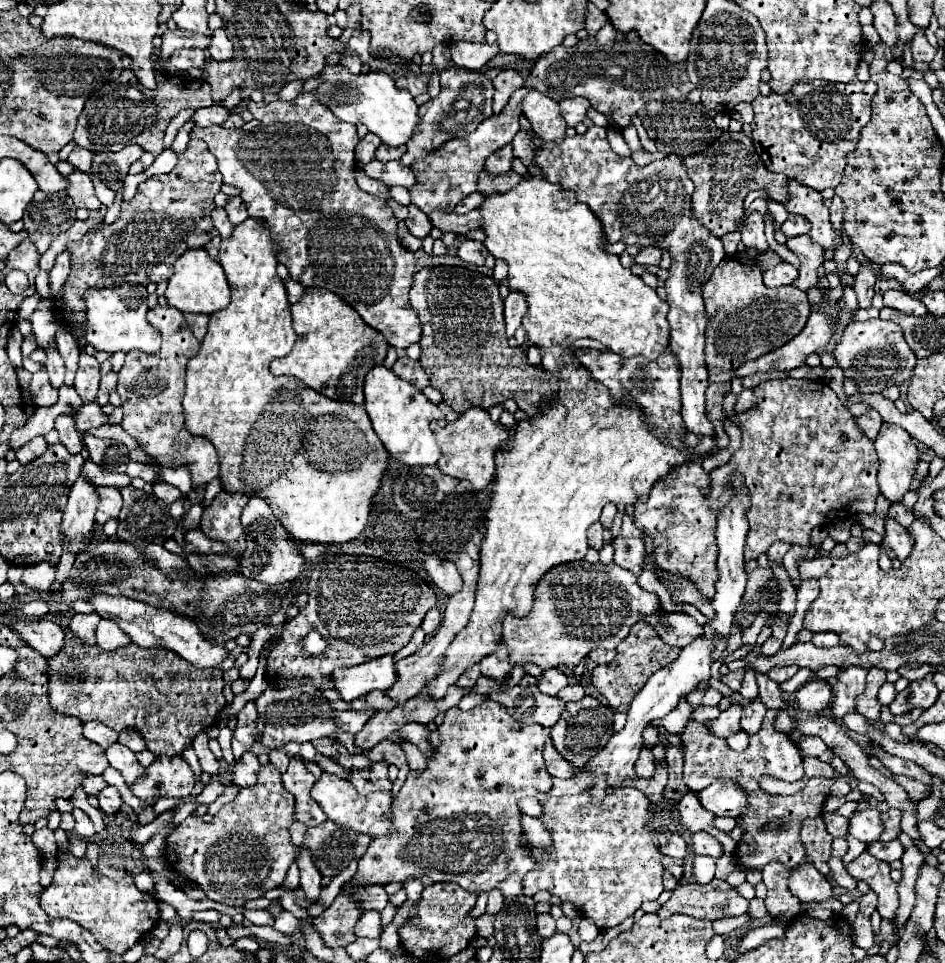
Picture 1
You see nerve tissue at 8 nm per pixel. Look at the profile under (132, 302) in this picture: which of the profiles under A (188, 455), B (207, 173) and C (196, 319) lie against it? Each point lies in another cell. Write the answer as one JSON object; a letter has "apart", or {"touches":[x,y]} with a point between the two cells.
{"A":{"touches":[160,334]},"B":{"touches":[104,287]},"C":"apart"}

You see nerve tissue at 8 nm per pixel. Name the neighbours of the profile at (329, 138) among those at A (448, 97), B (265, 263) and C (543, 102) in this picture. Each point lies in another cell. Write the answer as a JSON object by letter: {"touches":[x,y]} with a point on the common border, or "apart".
{"A":"apart","B":{"touches":[271,234]},"C":"apart"}

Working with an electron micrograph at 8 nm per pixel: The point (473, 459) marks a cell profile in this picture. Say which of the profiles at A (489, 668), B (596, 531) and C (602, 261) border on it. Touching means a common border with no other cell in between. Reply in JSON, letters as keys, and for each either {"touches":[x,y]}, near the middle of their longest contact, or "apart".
{"A":"apart","B":"apart","C":{"touches":[494,456]}}

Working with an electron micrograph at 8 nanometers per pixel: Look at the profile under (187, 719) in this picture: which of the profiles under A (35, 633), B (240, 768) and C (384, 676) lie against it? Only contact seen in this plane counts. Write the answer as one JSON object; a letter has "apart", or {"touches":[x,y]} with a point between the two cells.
{"A":{"touches":[64,642]},"B":"apart","C":"apart"}

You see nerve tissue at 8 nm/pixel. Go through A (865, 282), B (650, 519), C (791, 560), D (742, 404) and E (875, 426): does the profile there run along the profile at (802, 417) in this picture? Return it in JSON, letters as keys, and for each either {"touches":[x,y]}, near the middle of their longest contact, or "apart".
{"A":"apart","B":{"touches":[705,498]},"C":{"touches":[798,545]},"D":{"touches":[753,406]},"E":{"touches":[861,430]}}

